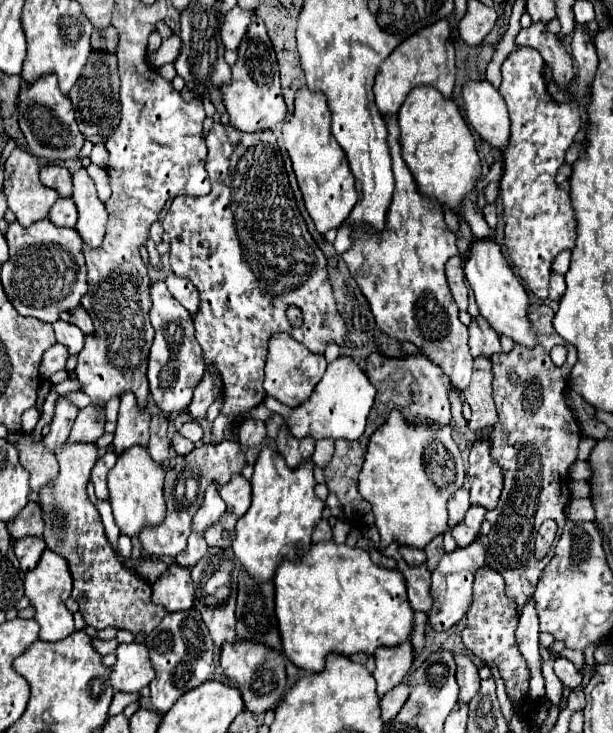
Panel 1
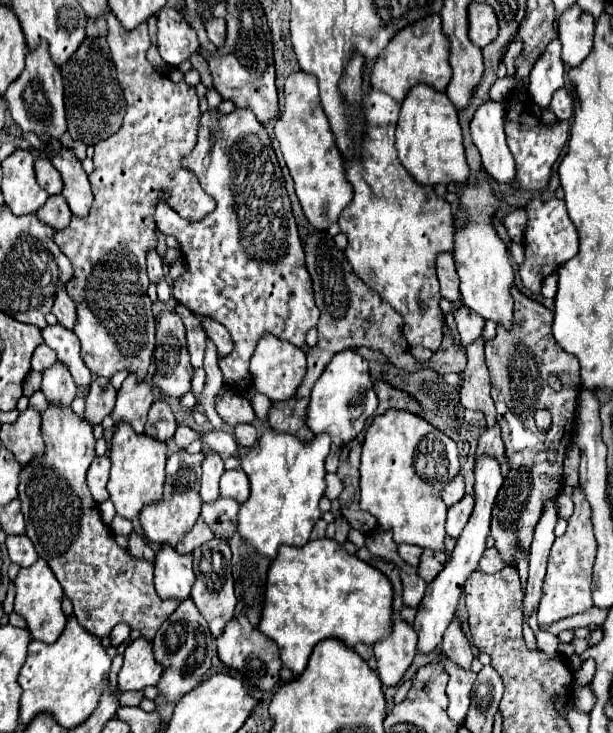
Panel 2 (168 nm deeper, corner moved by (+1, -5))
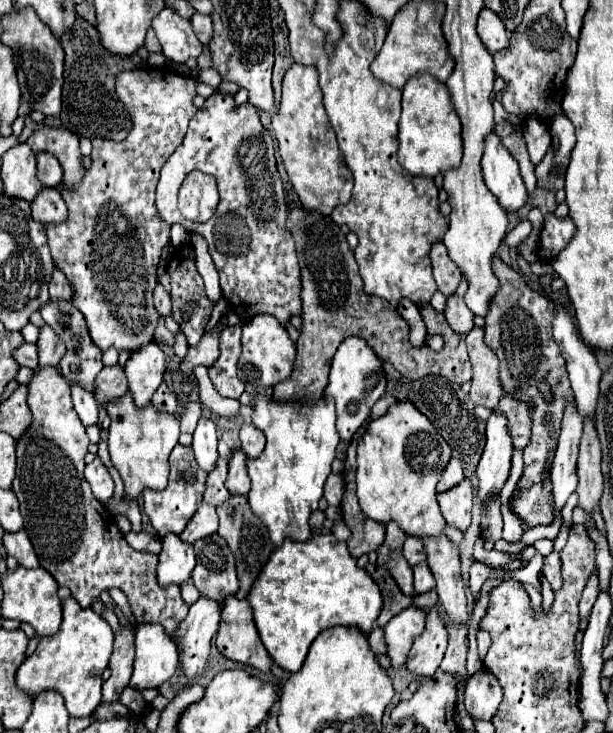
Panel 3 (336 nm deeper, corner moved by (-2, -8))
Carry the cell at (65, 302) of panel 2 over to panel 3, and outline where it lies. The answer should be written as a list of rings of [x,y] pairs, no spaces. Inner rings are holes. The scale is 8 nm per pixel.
[[[57,269],[53,271],[53,279],[49,283],[49,295],[51,301],[69,301],[71,299],[71,285],[67,281],[67,277],[63,277],[63,273],[59,273]]]

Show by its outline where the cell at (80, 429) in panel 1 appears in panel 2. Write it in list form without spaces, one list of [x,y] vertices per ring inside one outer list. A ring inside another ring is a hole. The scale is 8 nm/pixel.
[[[96,378],[90,384],[90,394],[86,396],[86,418],[90,424],[100,424],[106,414],[112,412],[116,402],[116,390],[108,378]]]

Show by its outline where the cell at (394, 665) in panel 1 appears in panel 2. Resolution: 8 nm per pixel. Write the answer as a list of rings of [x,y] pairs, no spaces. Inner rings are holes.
[[[396,618],[392,622],[392,634],[388,634],[388,638],[382,638],[374,646],[378,676],[386,688],[396,686],[402,680],[416,654],[416,640],[418,634],[414,632],[412,624]]]

